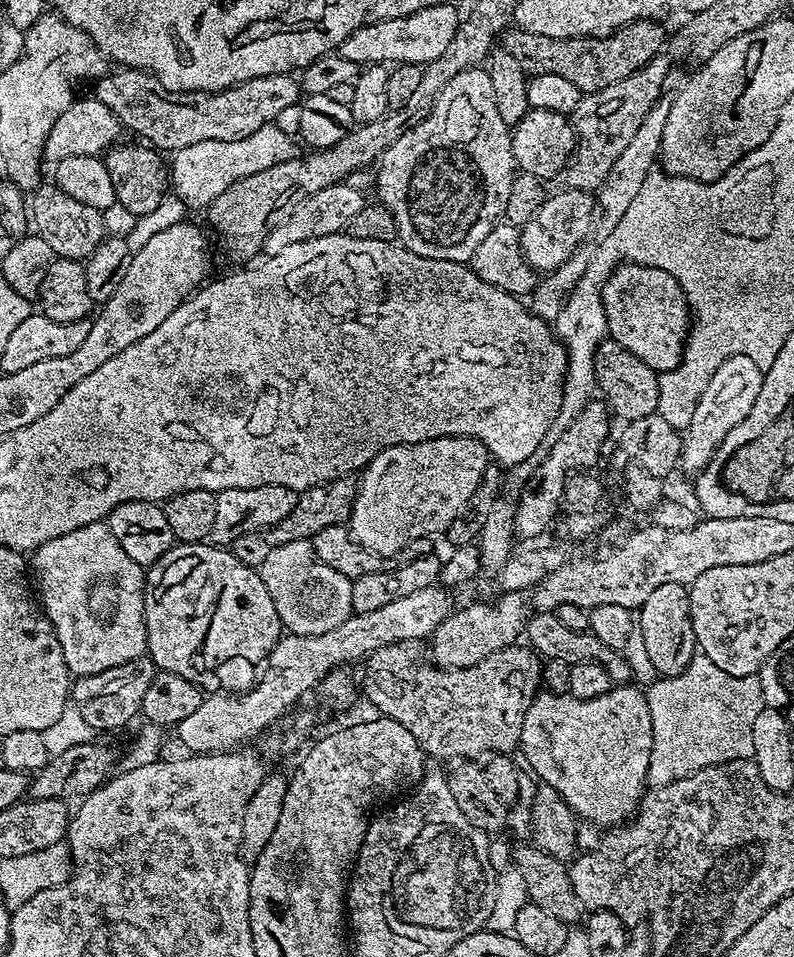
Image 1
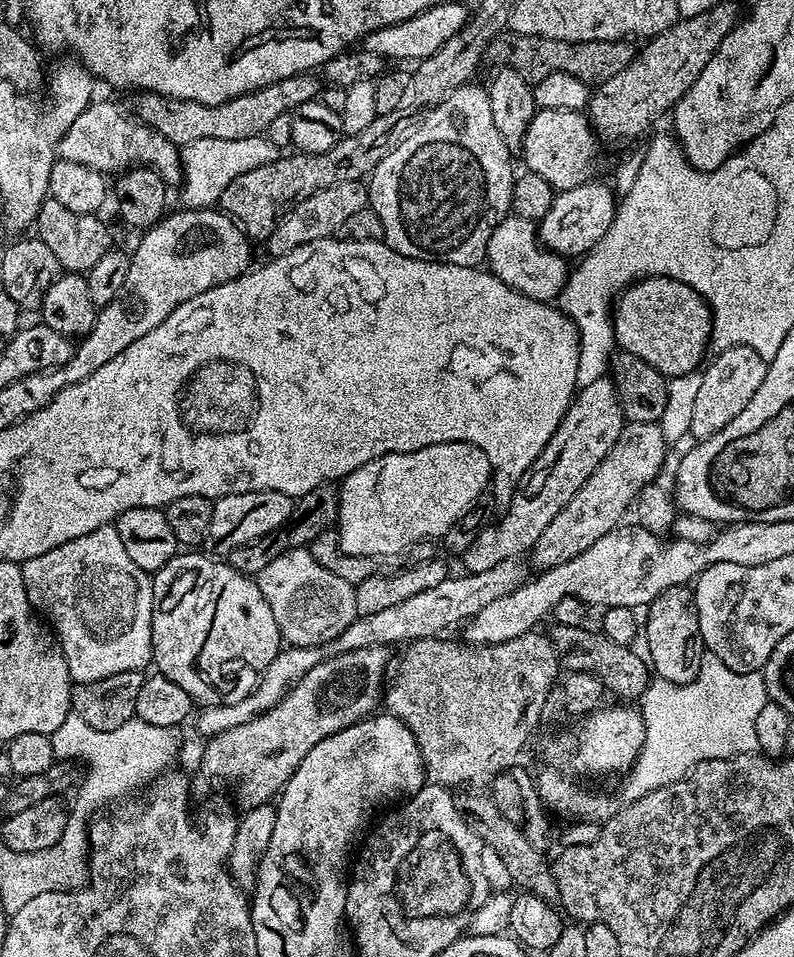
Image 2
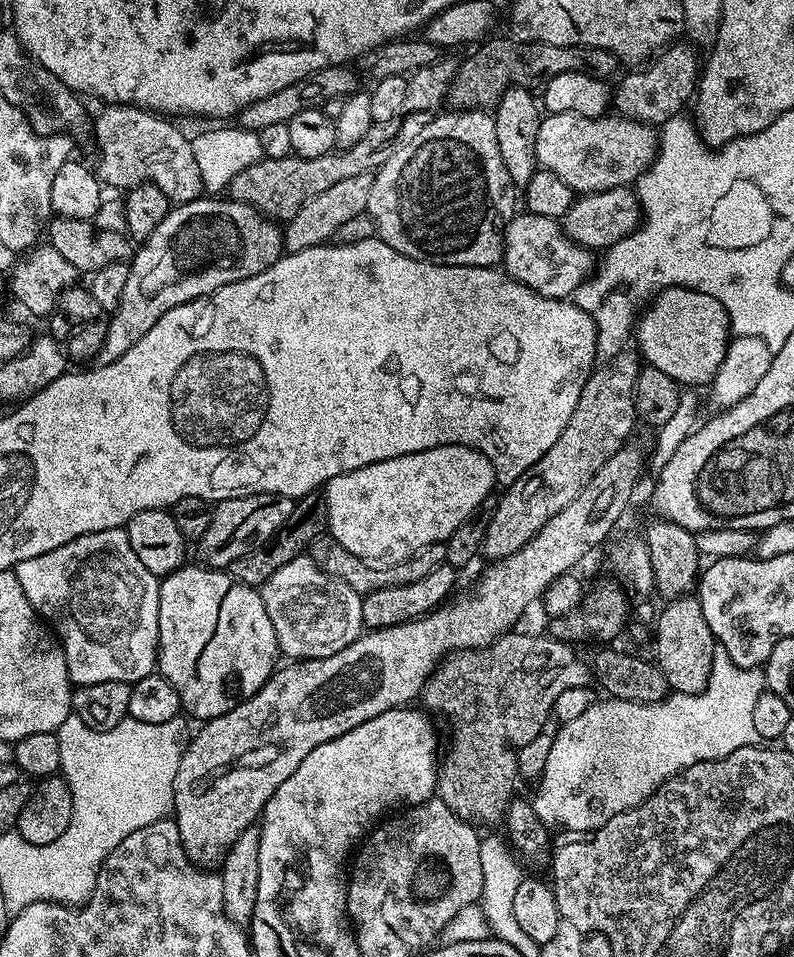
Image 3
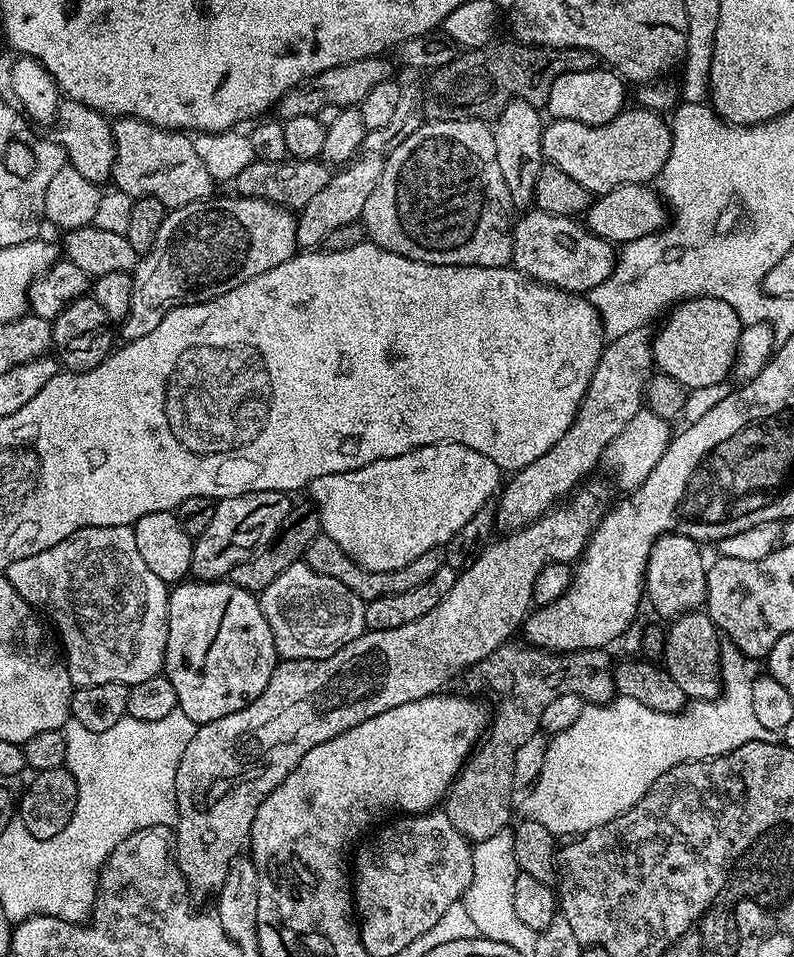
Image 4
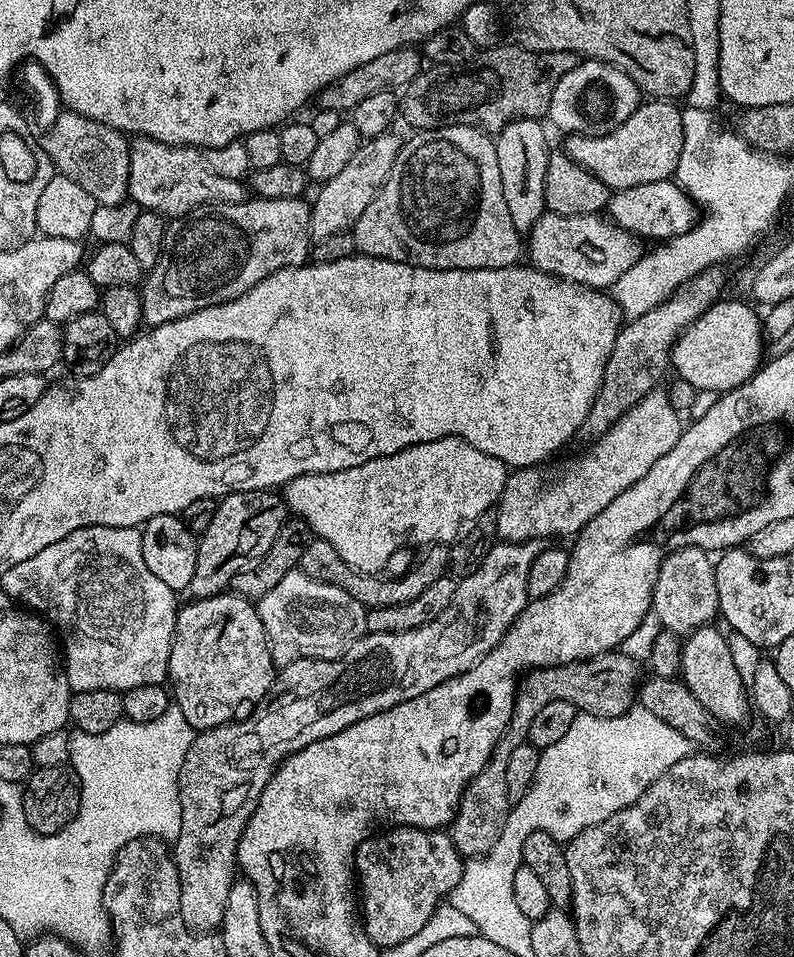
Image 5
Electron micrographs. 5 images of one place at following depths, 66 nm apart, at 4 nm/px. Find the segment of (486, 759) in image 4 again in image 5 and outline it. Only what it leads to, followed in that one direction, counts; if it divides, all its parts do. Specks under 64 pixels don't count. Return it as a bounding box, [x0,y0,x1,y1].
[450,650,637,857]

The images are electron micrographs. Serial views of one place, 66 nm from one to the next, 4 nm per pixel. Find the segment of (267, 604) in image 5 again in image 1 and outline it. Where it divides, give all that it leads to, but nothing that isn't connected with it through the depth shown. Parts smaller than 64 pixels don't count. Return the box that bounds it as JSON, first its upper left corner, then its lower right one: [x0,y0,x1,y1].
[258,540,353,635]

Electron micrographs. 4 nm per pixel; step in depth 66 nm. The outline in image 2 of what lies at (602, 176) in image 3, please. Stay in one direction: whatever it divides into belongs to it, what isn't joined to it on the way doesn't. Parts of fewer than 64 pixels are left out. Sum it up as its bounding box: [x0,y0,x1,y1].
[522,109,601,193]

